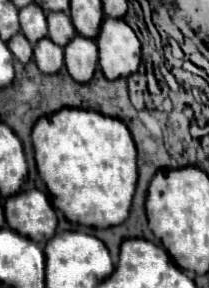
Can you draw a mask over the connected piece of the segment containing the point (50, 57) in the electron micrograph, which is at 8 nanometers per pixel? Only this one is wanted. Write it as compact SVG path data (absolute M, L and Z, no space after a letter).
M43 38L33 46L33 58L43 74L55 74L63 66L63 48Z

